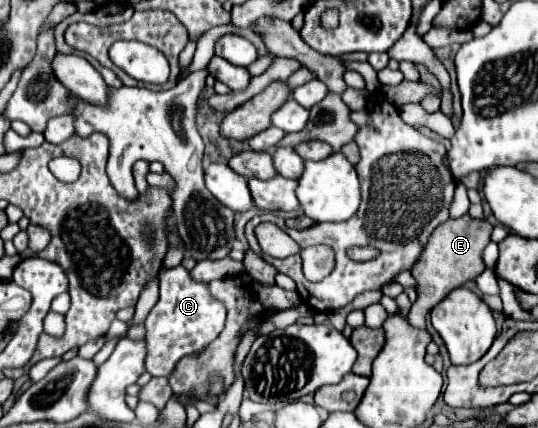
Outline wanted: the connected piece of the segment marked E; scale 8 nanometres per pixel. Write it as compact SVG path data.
M468 215L460 219L450 219L434 229L422 251L422 257L412 267L412 277L418 281L418 289L416 289L418 299L410 307L410 313L406 317L412 327L424 329L426 313L434 305L438 305L450 291L462 287L466 281L472 281L486 269L482 261L482 251L490 243L490 233L492 233L492 225L488 221L476 221Z

